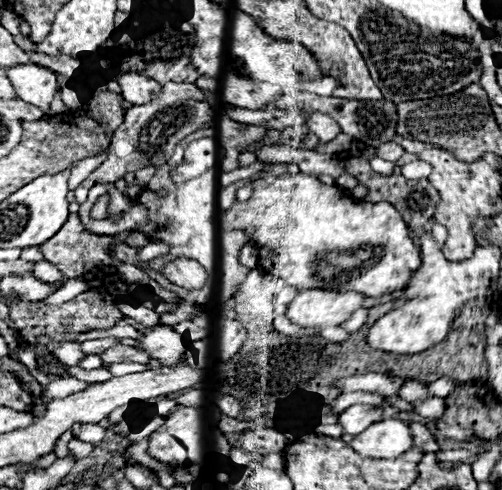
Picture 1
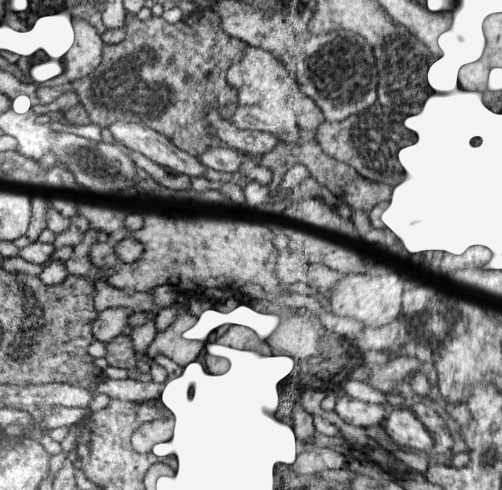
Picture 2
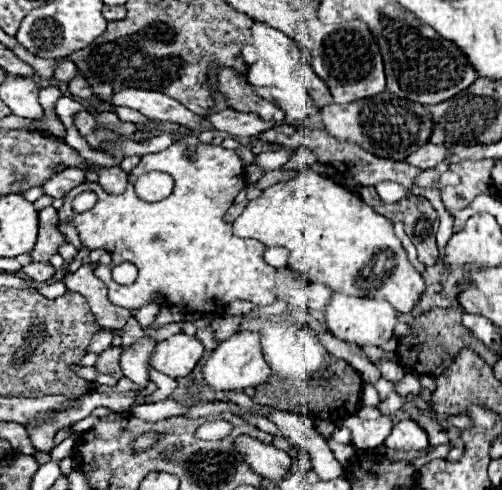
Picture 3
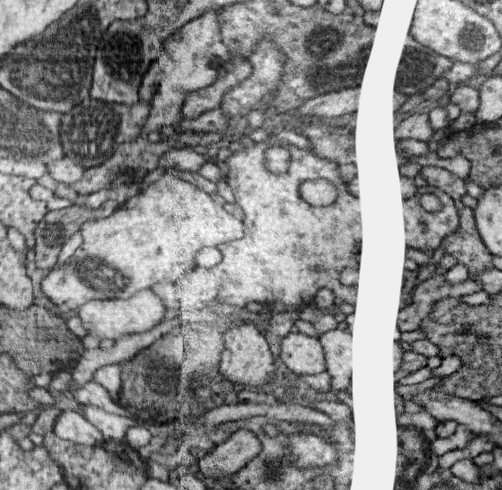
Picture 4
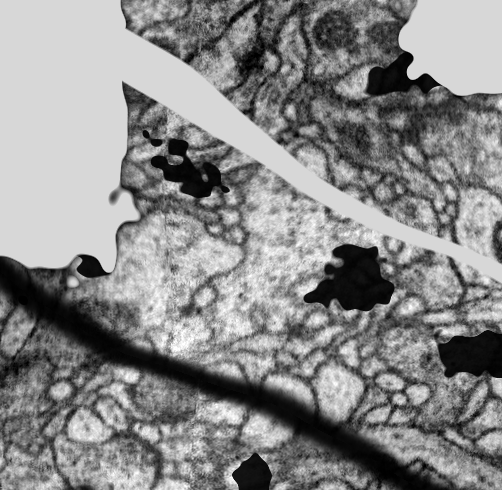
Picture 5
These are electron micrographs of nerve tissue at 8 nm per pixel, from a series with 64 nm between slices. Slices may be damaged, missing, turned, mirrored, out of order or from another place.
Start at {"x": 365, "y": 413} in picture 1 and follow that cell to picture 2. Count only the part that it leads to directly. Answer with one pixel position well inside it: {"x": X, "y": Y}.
{"x": 353, "y": 411}

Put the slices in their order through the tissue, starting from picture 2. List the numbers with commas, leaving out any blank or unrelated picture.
2, 3, 4, 5, 1

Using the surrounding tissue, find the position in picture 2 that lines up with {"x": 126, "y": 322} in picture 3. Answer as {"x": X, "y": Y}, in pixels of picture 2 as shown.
{"x": 133, "y": 306}

